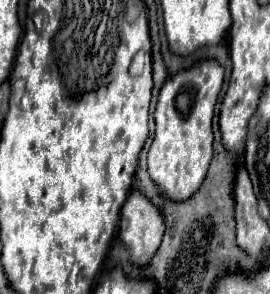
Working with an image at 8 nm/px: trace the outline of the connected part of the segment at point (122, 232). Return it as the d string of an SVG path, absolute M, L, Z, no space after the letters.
M132 190L122 206L118 230L118 238L128 248L130 262L138 268L146 266L160 248L162 236L162 214L158 208L154 208L154 204L150 204L150 200L146 200L146 196L142 196L138 190Z

